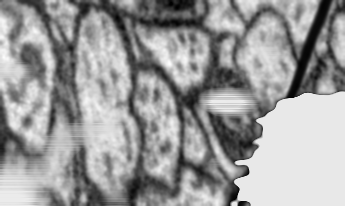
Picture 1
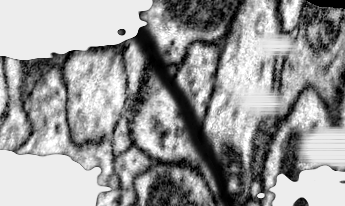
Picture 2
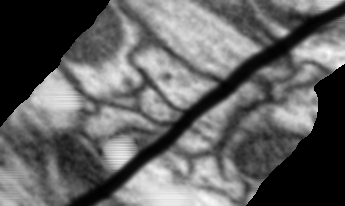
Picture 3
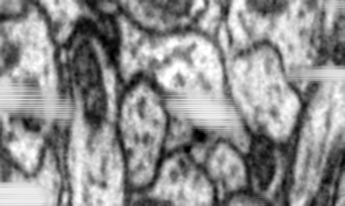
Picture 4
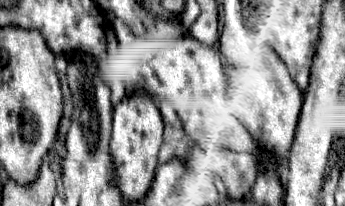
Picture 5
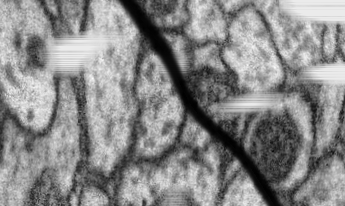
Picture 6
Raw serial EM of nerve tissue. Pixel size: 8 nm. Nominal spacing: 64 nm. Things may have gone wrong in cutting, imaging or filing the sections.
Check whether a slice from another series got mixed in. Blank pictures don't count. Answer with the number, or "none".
none

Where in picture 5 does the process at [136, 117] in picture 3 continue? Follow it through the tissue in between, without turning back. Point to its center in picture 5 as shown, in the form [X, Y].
[238, 171]

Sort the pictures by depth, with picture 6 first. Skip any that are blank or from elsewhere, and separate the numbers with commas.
6, 1, 3, 2, 4, 5

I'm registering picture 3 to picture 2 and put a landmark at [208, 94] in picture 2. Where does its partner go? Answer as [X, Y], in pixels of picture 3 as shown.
[185, 61]

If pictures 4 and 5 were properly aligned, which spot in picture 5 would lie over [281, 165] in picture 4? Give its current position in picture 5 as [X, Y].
[284, 159]

